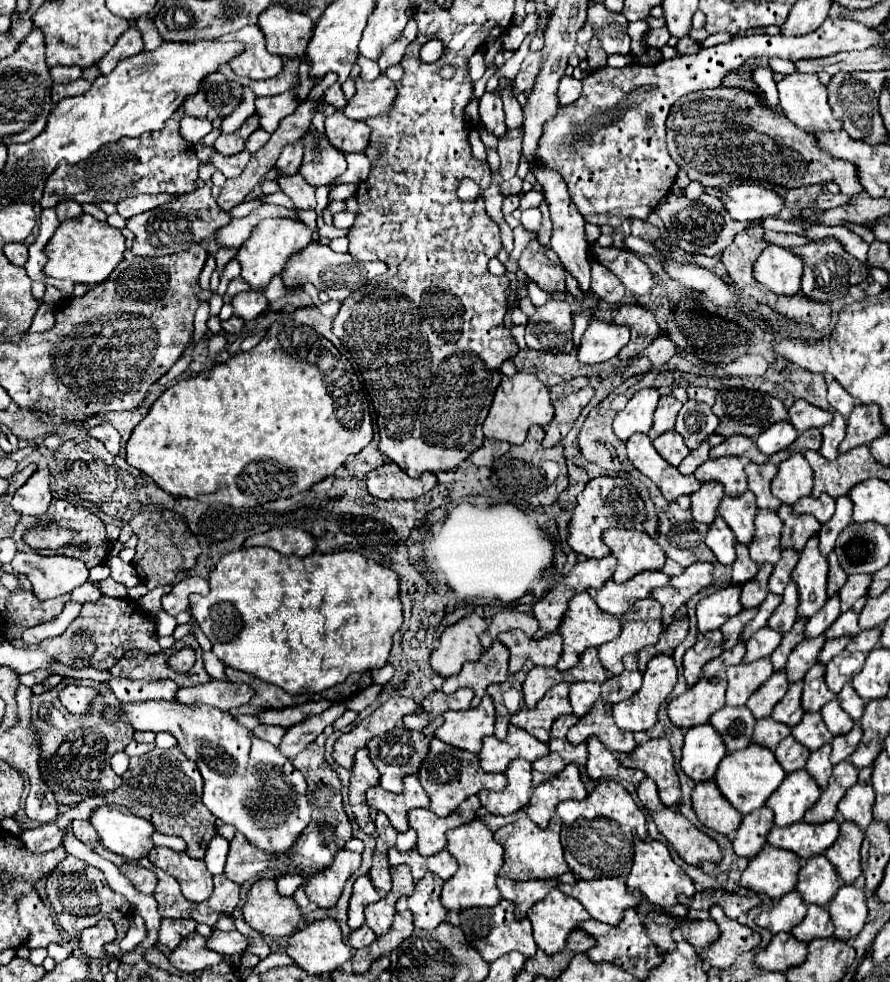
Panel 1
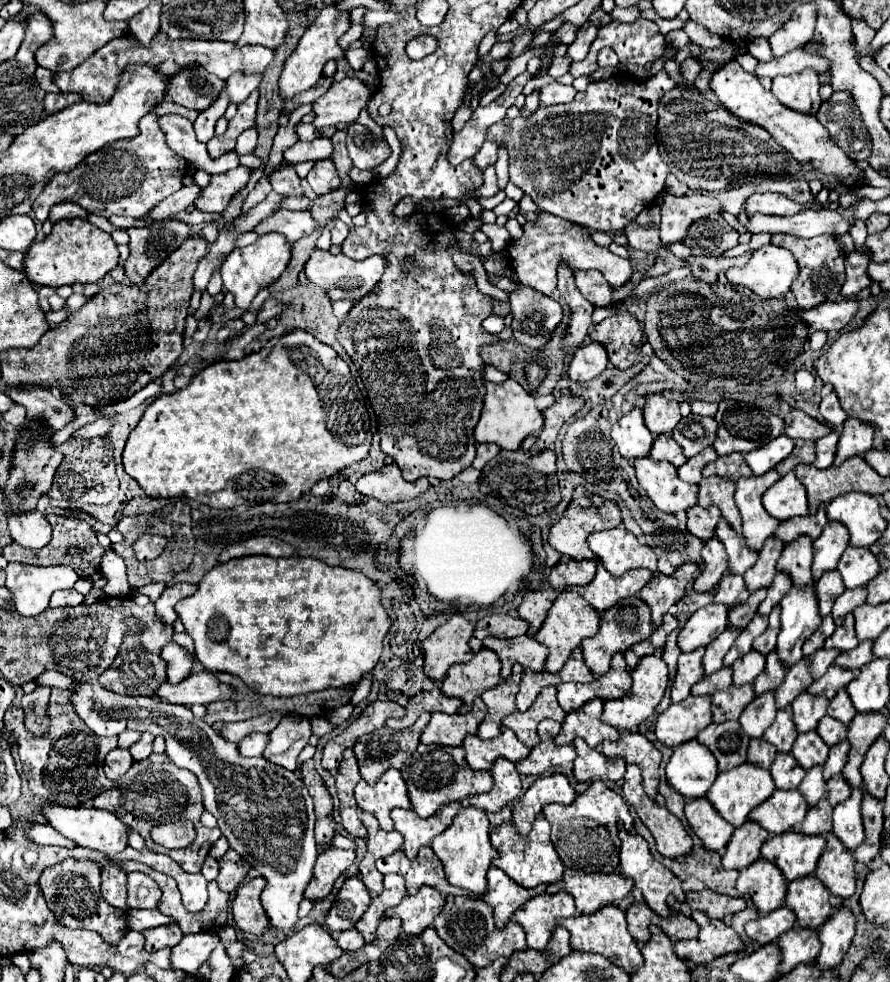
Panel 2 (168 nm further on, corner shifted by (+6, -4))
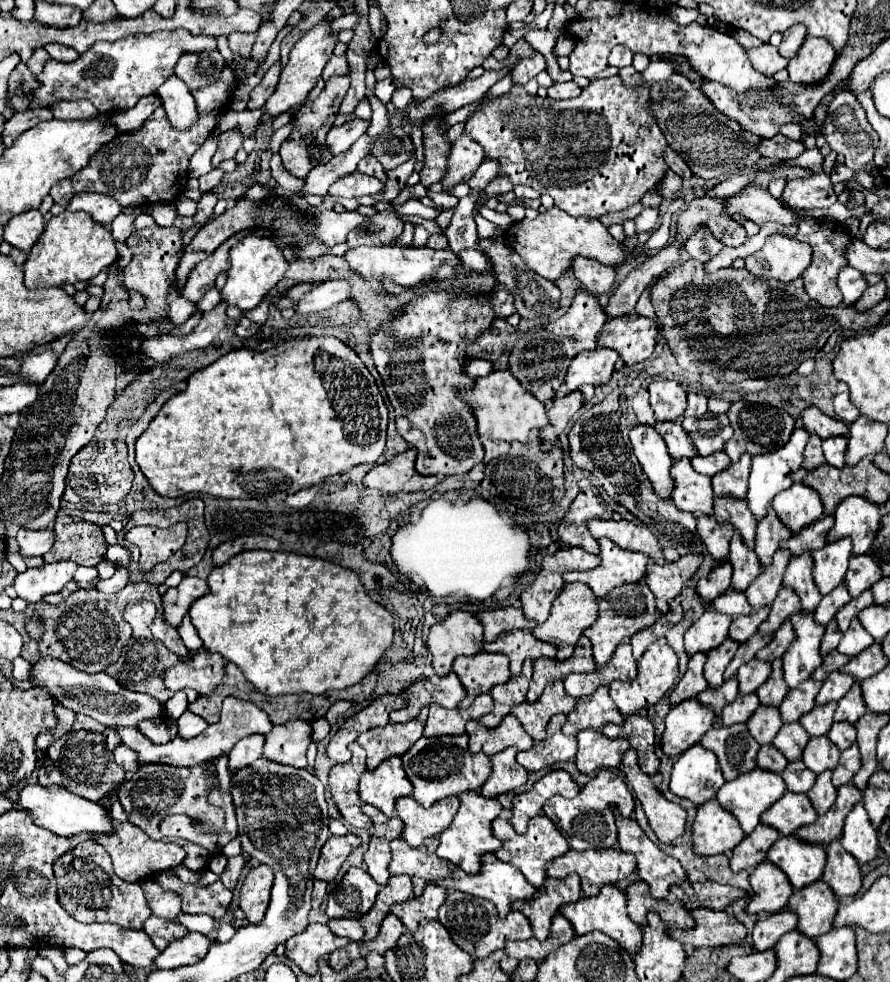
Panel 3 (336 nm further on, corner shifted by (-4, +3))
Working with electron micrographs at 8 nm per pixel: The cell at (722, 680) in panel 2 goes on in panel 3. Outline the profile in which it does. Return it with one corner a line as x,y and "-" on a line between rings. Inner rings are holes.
731,677
729,681
723,681
721,687
709,687
709,689
705,689
705,691
701,691
701,693
697,695
697,699
699,699
701,703
713,707
715,713
717,713
717,717
719,717
719,715
721,715
721,709
723,709
729,701
733,701
733,697
737,697
737,693
739,693
739,683
737,683
735,677

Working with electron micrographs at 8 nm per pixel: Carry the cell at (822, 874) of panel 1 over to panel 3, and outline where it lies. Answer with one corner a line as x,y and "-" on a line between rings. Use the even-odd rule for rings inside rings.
813,881
813,885
795,889
789,899
789,909
799,915
797,929
817,939
833,929
833,919
839,911
839,899
825,881

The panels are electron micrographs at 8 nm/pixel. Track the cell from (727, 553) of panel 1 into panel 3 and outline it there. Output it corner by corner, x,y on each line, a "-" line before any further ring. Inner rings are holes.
729,561
719,563
707,577
703,577
703,579
697,581
697,593
707,603
711,603
715,597
719,597
721,593
725,593
725,589
729,589
729,585
731,585
731,573
733,573
733,567
729,565

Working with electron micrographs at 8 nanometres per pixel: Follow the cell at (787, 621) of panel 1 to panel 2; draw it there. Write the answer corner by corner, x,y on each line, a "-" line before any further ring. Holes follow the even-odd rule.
775,606
773,612
769,614
769,628
767,628
767,632
761,634
759,638
755,638
753,650
759,652
759,654
763,654
763,656
767,656
767,654
771,654
771,652
775,650
775,640
777,640
779,626
781,626
781,622
779,622
779,612
781,612
781,608

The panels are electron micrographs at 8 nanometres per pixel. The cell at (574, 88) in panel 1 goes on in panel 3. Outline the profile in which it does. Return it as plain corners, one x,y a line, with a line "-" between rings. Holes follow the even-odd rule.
575,81
569,83
553,83
549,87
549,97
551,99
571,99
581,93
581,87

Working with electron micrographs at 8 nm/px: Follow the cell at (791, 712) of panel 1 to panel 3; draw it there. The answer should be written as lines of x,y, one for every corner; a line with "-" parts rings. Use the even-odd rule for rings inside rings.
795,721
795,723
783,723
783,727
779,729
773,745
789,761
797,761
797,759
801,759
801,753
805,749
807,741
809,741
809,733
805,733
805,729

